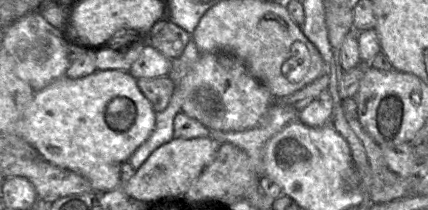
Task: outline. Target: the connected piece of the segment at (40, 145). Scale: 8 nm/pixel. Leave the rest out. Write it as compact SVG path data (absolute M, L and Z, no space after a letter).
M102 70L78 79L66 76L34 93L16 123L16 134L31 145L52 165L85 177L97 194L109 192L120 185L120 171L136 149L150 136L155 127L155 111L127 71Z

